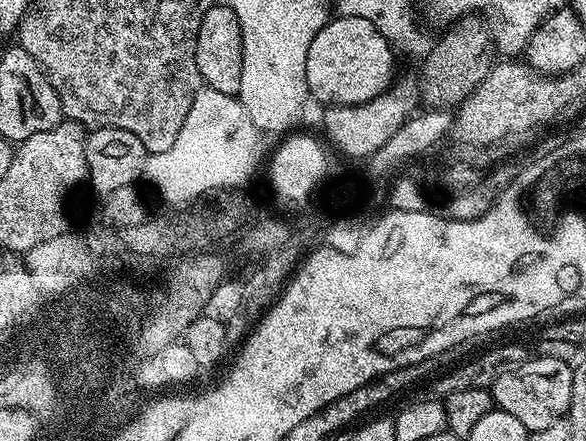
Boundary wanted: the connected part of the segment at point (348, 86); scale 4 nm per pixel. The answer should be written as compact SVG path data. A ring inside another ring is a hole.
M334 16L311 39L311 47L307 50L307 87L310 98L315 102L322 101L322 106L362 105L378 97L382 91L388 90L395 80L393 74L393 56L395 50L389 41L367 19L351 19Z

